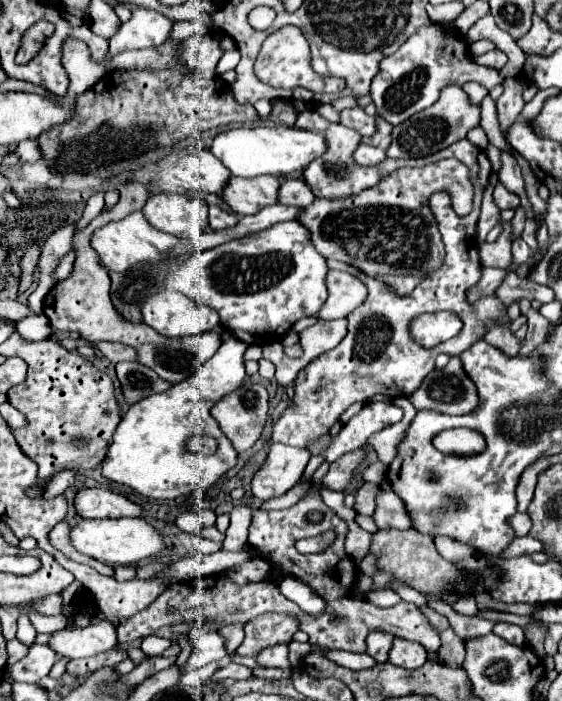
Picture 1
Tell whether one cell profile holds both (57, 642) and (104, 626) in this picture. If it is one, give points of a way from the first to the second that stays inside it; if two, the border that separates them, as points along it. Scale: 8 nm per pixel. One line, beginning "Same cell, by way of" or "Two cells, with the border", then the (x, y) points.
Same cell, by way of (85, 636)

